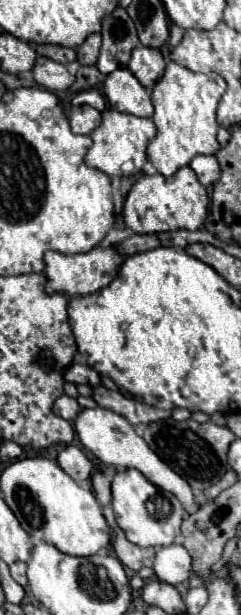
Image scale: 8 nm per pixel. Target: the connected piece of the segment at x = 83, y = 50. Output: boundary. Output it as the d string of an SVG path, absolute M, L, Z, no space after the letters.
M99 33L89 35L85 39L85 43L75 49L77 61L81 65L95 65L97 63L97 57L99 57L99 47L101 47L101 35Z

